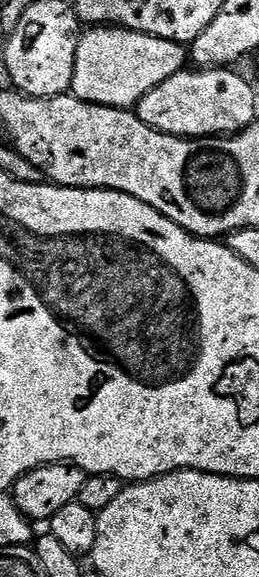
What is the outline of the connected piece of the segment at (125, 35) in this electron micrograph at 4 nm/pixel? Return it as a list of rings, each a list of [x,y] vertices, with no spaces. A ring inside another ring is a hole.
[[[96,25],[87,28],[79,39],[71,94],[87,103],[130,109],[146,93],[185,70],[189,59],[185,44],[126,30],[124,27]]]

